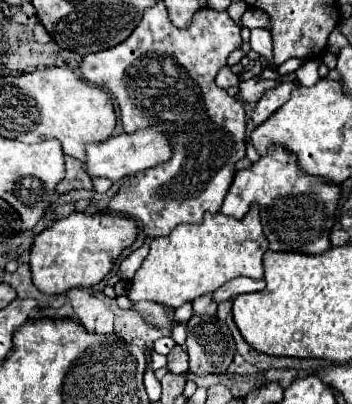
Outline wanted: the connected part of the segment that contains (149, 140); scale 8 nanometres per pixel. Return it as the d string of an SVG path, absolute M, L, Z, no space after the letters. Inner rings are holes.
M140 129L136 133L122 133L122 135L110 137L98 145L88 145L86 155L88 155L88 161L84 163L84 169L90 177L106 177L110 181L120 181L148 167L156 167L168 161L168 157L172 157L172 145L168 141L168 135L164 133L156 129L144 129L144 131Z

